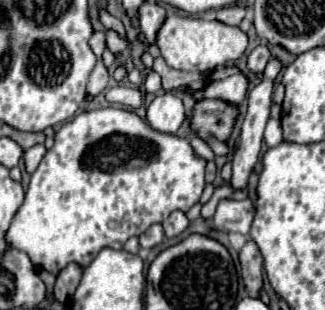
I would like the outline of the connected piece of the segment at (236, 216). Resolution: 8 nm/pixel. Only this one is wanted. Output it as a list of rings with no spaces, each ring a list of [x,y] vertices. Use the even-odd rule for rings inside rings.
[[[221,199],[215,215],[209,219],[209,225],[215,231],[223,233],[243,233],[247,235],[251,229],[251,219],[255,215],[255,205],[249,199],[229,201]]]

